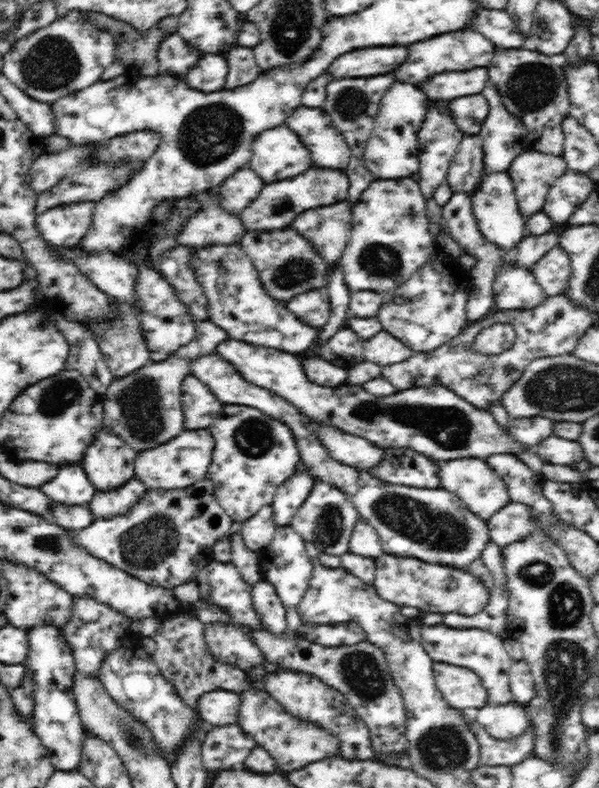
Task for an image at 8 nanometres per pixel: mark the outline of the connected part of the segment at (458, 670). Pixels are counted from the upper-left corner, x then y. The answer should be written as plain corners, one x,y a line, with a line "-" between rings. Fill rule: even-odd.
433,662
434,680
445,701
458,711
480,709
489,704
480,677
464,666

